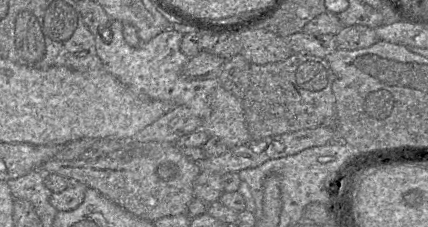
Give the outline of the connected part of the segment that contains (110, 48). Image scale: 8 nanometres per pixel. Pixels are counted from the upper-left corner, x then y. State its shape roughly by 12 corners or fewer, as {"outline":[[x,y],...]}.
{"outline":[[183,33],[132,47],[94,35],[103,70],[150,99],[209,116],[218,79],[184,75]]}

